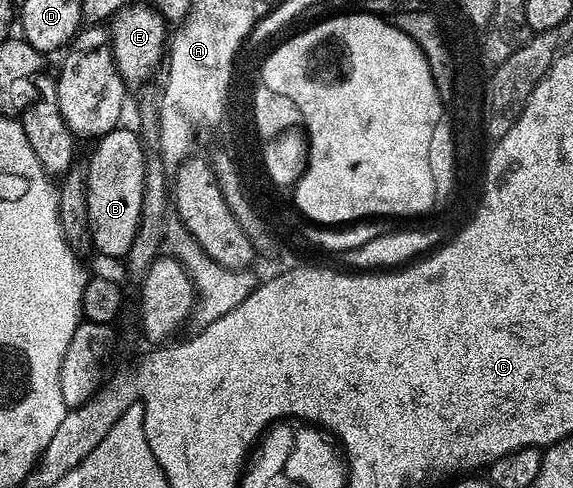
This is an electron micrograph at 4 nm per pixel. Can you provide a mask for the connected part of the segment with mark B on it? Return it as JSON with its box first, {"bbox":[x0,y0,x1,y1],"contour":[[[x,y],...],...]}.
{"bbox":[88,126,146,257],"contour":[[[118,126],[113,132],[99,137],[95,141],[96,149],[92,152],[92,160],[88,165],[88,231],[90,244],[104,256],[127,257],[130,246],[134,242],[134,234],[140,225],[142,214],[142,194],[144,193],[144,165],[146,149],[137,133],[125,126]]]}

